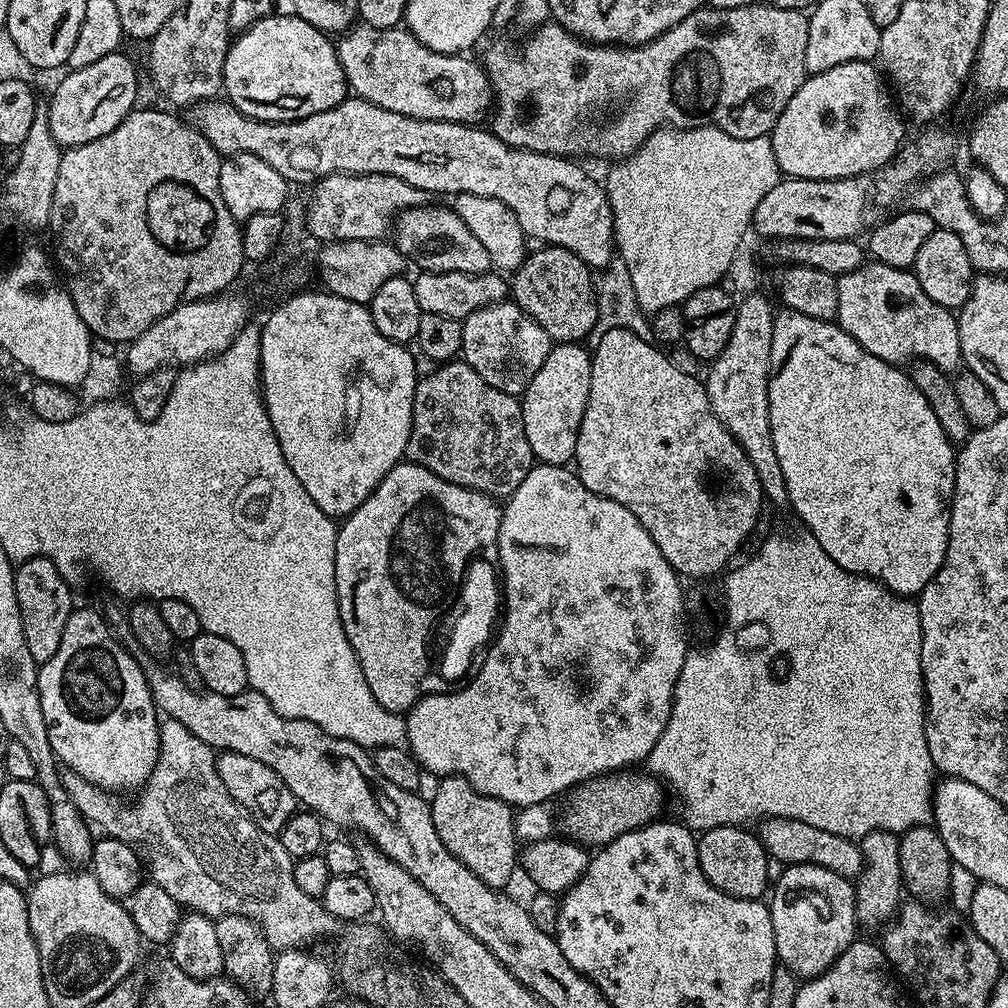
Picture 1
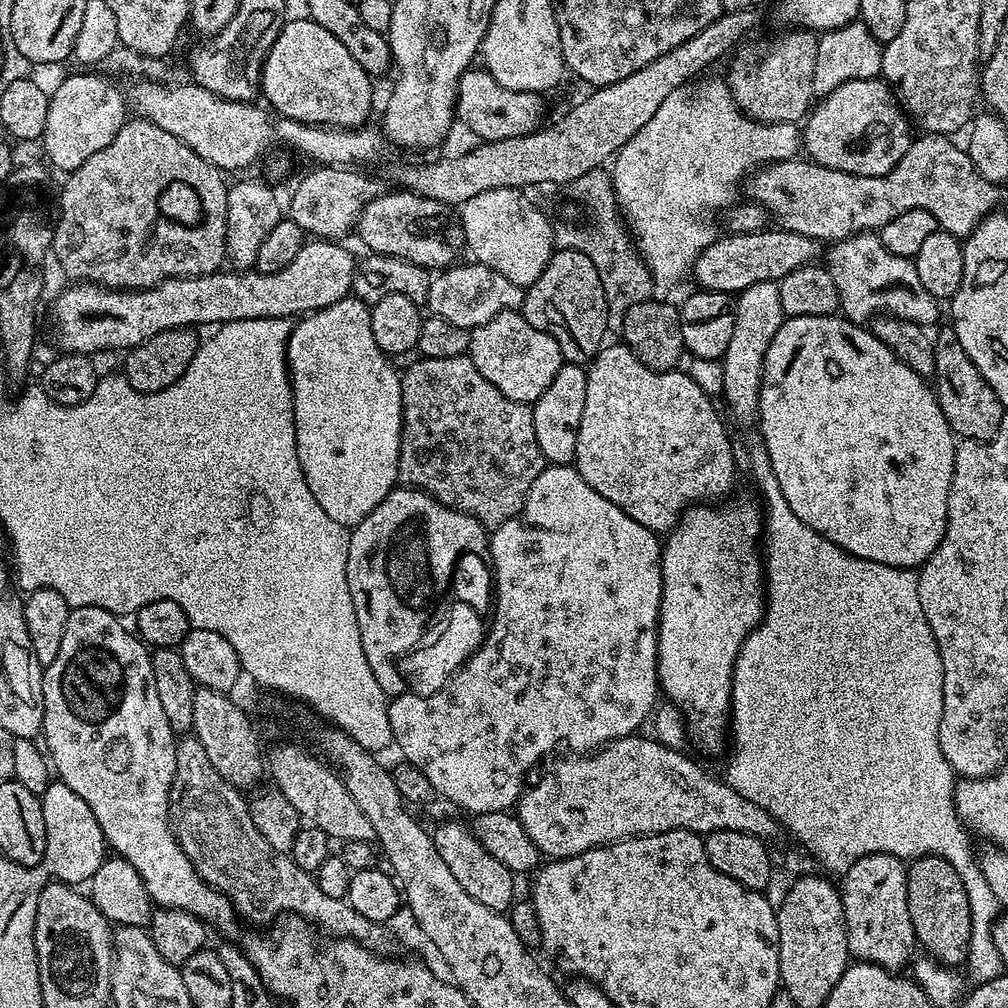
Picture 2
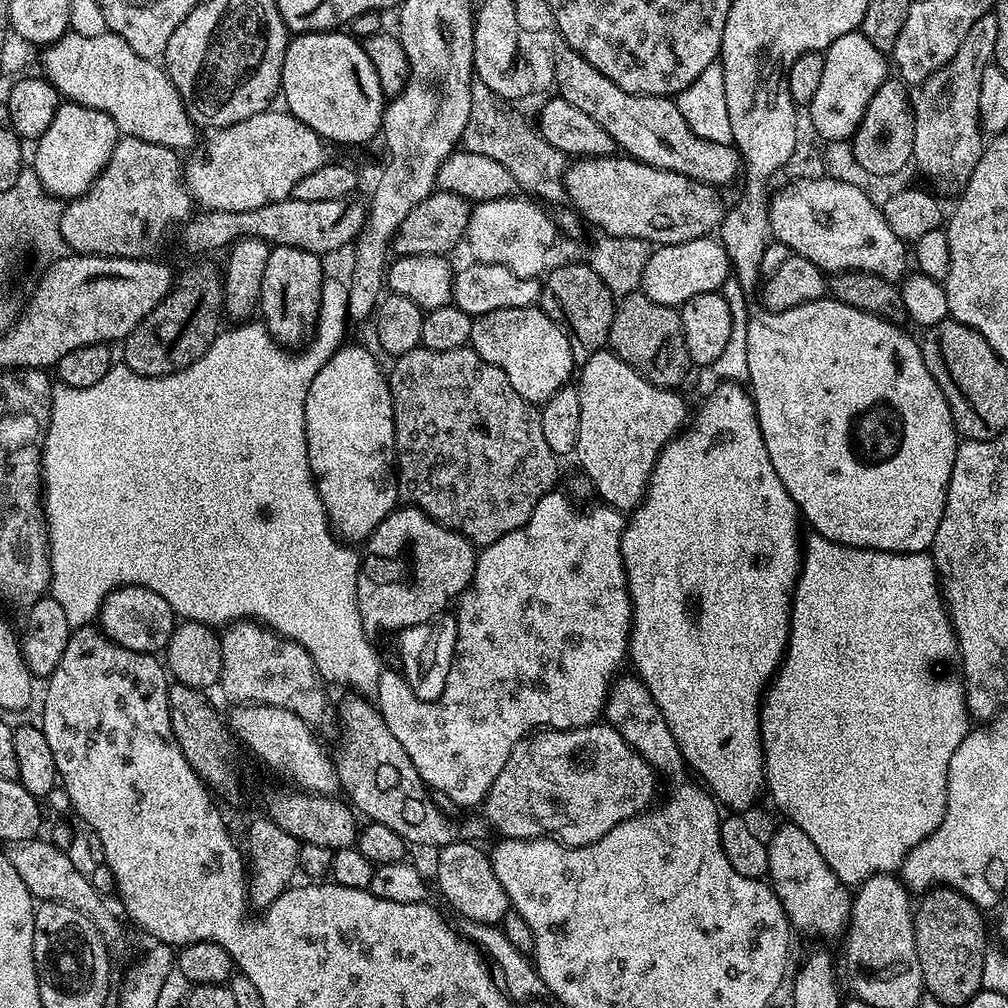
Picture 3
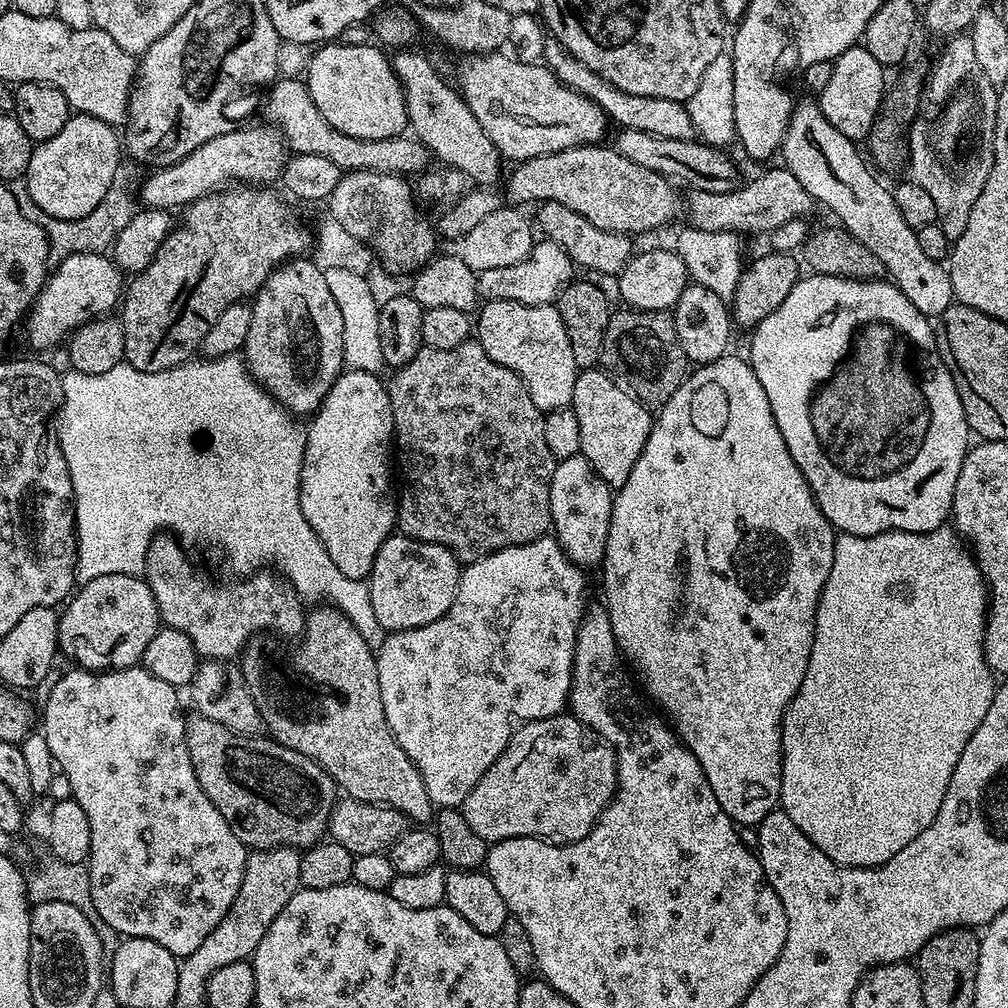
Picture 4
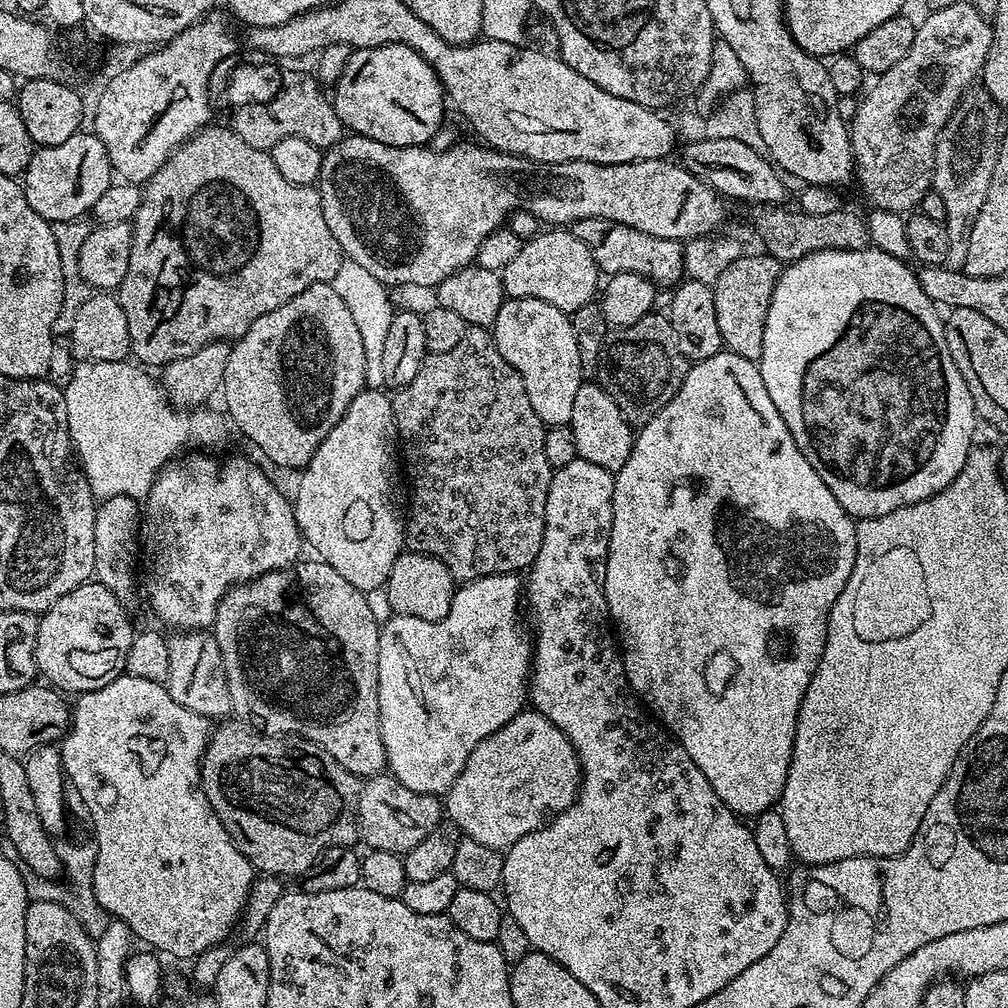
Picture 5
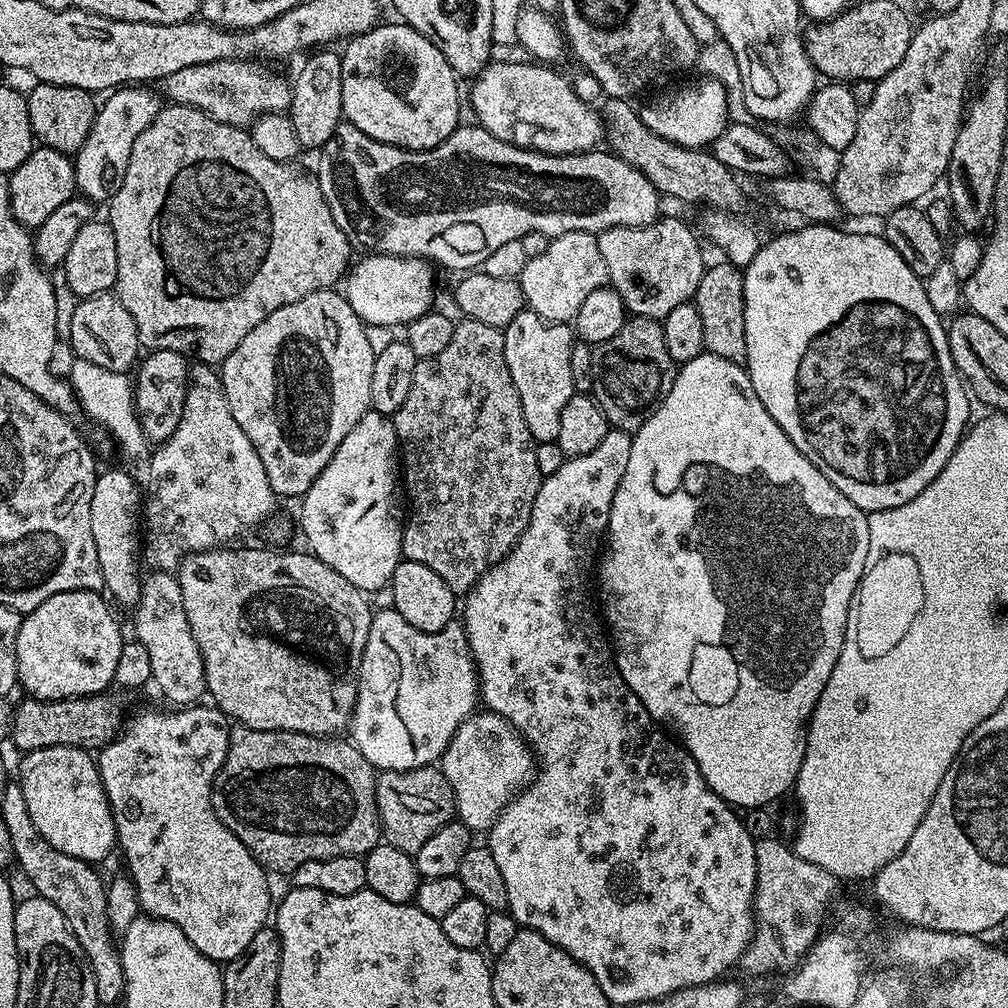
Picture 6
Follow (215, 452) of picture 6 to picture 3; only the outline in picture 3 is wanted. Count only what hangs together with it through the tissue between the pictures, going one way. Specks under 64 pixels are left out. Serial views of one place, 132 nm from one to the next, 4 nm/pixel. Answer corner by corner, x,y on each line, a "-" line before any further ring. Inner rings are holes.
237,622
227,625
220,636
220,649
222,650
222,674
218,685
219,691
224,691
230,699
236,700
237,705
265,704
275,708
285,708
298,718
312,725
313,729
320,727
328,720
328,692
326,681
316,669
316,663
301,644
292,640
281,639
270,628
255,622

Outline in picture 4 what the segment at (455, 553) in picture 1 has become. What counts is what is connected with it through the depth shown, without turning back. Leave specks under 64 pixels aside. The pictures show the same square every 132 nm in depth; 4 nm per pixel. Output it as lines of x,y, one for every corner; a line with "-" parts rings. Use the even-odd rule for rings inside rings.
403,534
388,536
386,542
382,542
382,546
378,550
372,573
366,578
370,590
370,606
374,606
374,614
377,615
378,622
383,626
385,633
426,626
430,622
442,618
442,614
446,614
446,610
450,610
450,606
458,594
461,571
461,561
457,560
453,552
446,546
434,542
422,542

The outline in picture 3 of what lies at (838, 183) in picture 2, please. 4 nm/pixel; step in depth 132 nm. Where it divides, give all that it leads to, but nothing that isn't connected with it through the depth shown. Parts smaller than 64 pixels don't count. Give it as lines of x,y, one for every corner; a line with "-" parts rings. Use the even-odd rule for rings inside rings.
563,42
557,44
553,55
555,91
566,102
570,102
570,106
578,106
578,110
582,110
582,114
590,114
590,118
594,118
594,122
598,122
598,126
602,126
602,130
606,130
606,134
610,134
610,138
614,138
617,149
621,153
655,168
661,168
667,172
677,172
686,178
694,178
698,182
713,186
730,183
735,178
736,171
741,171
742,161
740,153
736,151
735,147
732,144
719,144
698,138
698,134
694,134
694,130
690,130
686,118
682,118
682,110
678,110
673,97
636,96
632,92
622,90
622,86
610,82
610,78
606,78
606,74
602,74
597,68
590,66
590,62
586,62
586,58
582,58
582,54
578,54

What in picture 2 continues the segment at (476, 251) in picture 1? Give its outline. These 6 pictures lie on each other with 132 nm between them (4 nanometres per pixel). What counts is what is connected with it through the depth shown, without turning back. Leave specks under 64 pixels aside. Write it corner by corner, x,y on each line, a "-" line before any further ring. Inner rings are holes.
388,191
371,200
356,219
355,235
360,235
361,242
368,247
367,251
377,256
402,258
429,270
443,270
455,265
466,245
464,231
460,229
453,209
434,198
413,192

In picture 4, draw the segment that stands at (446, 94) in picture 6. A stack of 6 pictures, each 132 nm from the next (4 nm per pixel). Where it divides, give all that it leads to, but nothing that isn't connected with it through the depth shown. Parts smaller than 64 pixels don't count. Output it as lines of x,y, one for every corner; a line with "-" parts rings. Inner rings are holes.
325,42
311,53
306,71
306,83
310,90
310,98
318,110
322,110
322,118
334,126
334,130
342,130
342,134
350,134
354,138
394,138
401,135
409,127
407,103
404,90
392,69
391,59
379,52
379,47
372,48
367,44
341,44

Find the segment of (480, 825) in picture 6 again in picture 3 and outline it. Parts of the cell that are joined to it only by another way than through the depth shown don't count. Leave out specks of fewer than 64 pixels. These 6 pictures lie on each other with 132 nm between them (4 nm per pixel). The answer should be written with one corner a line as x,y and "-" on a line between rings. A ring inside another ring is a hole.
597,722
585,728
540,730
519,740
506,758
506,766
494,786
486,794
482,805
483,819
493,833
510,840
559,840
570,848
581,848
601,840
614,826
631,816
643,814
653,807
658,773
647,764
618,730
607,722

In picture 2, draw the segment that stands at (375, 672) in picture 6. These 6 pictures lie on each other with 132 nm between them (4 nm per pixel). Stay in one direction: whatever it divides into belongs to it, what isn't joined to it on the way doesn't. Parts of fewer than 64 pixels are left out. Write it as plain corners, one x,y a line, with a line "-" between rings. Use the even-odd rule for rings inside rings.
553,464
545,466
542,474
538,474
538,478
534,478
534,486
530,486
530,494
526,494
526,502
522,506
519,516
510,518
502,526
498,526
491,533
490,536
490,565
491,572
494,577
494,612
496,610
496,617
493,618
492,624
487,625
486,635
483,643
472,653
466,663
466,670
464,680
460,680
456,684
456,708
451,708
444,696
437,694
435,696
420,696
413,694
411,691
405,690
398,696
391,697
388,701
388,713
390,714
390,730
392,731
392,738
395,747
400,747
400,752
407,763
418,766
418,770
422,770
422,774
426,774
426,778
430,778
430,786
434,786
437,797
449,800
452,804
457,804
460,808
465,808
468,814
475,814
477,812
503,812
511,809
513,805
519,801
525,787
524,775
543,758
547,752
552,752
560,743
573,744
576,750
584,754
591,754
604,747
610,740
617,740
618,738
626,738
633,734
639,733
640,728
645,727
646,721
653,715
654,709
657,707
658,699
661,695
660,679
658,678
658,622
660,621
660,603
662,602
662,574
660,573
660,554
662,551
661,541
658,539
657,533
652,532
646,526
642,526
638,522
634,522
634,518
630,518
630,514
626,514
622,510
618,510
618,506
614,506
614,502
606,502
606,498
602,498
602,494
598,494
598,490
594,490
582,478
582,474
577,472
575,467
567,464

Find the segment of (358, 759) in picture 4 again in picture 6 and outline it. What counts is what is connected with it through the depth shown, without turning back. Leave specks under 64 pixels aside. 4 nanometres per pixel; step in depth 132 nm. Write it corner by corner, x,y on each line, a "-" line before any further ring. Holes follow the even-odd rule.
221,546
207,552
192,552
180,561
178,579
182,586
182,602
186,606
186,618
194,638
200,647
204,663
204,686
211,703
228,715
229,721
254,730
271,732
301,732
311,736
330,736
349,727
356,711
356,690
360,679
360,663
366,650
366,638
370,638
370,626
374,615
369,597
358,586
346,582
338,570
326,566
311,551
275,552
272,548
236,548

